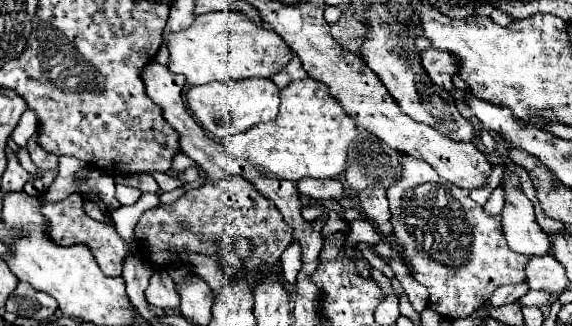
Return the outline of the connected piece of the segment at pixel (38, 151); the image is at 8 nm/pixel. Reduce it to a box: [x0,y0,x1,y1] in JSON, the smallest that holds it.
[29,135,57,171]

